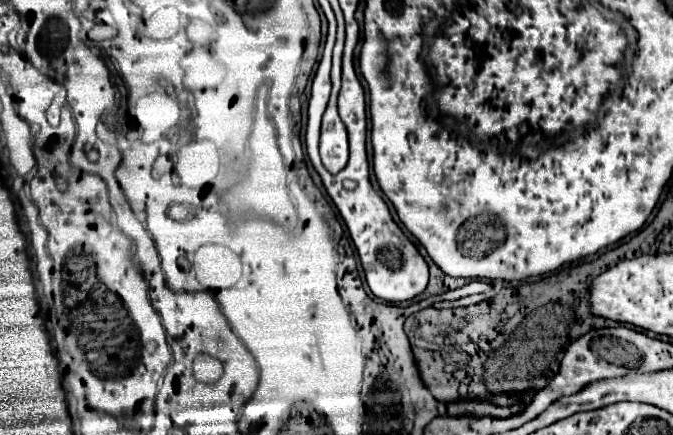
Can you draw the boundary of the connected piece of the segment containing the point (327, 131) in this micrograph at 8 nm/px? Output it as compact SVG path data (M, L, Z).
M339 81L333 83L333 93L323 115L321 125L321 159L329 173L339 173L349 159L349 143L347 143L347 129L337 113L337 97L339 97Z

